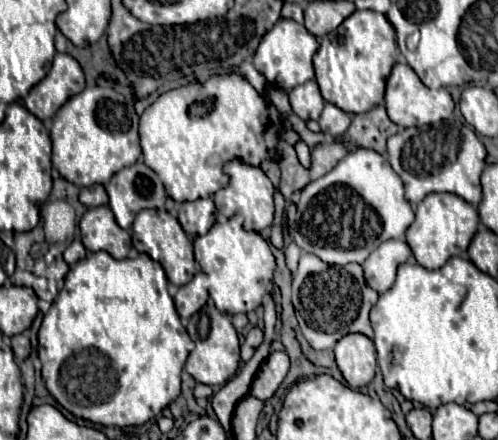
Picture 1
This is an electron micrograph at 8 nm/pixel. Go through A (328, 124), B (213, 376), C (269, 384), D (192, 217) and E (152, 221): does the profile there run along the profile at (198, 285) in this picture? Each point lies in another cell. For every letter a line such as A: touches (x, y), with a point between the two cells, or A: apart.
A: apart
B: touches (197, 310)
C: apart
D: apart
E: touches (188, 281)

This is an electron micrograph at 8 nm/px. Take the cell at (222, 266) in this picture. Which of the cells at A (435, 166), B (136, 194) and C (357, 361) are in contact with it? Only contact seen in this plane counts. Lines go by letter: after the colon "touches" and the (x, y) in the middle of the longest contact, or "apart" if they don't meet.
A: apart
B: apart
C: apart

